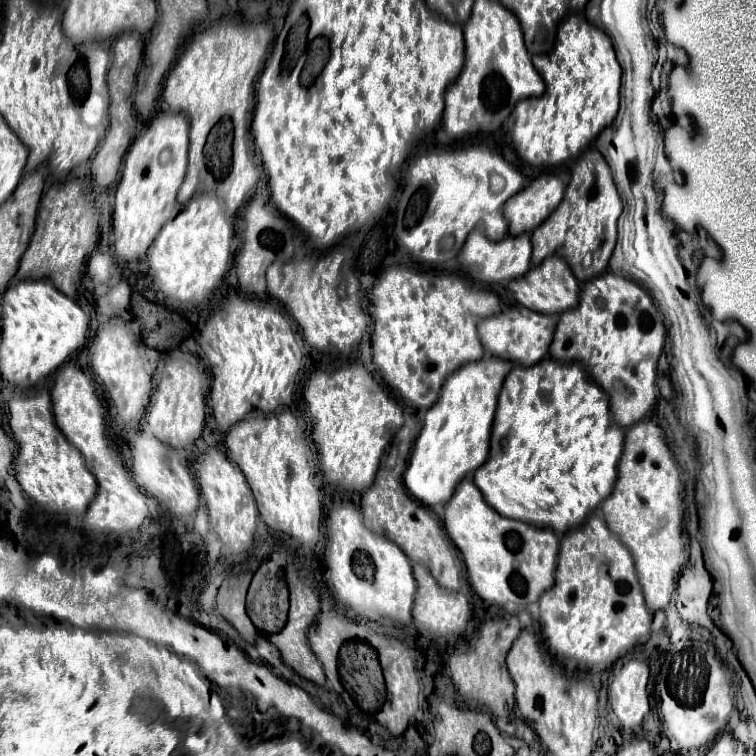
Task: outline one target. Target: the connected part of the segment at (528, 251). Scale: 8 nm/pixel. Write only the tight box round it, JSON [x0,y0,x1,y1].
[458,232,532,282]

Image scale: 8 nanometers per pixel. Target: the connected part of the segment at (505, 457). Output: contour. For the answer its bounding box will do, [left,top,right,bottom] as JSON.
[474,356,624,534]

